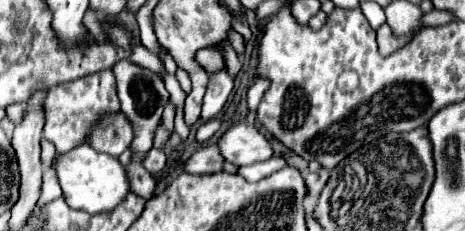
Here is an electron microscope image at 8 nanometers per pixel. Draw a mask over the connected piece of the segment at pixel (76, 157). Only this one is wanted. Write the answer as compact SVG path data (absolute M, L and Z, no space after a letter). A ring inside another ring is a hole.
M78 146L66 152L56 162L56 170L58 170L58 180L66 196L66 202L72 208L84 210L88 214L112 212L130 194L130 180L128 180L126 166L122 166L118 158L110 154L100 154L90 146Z

